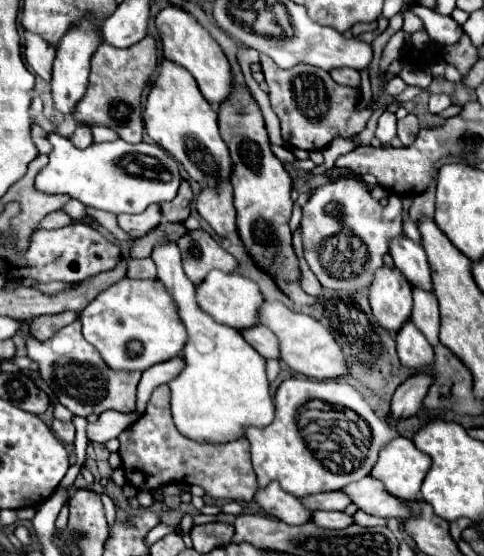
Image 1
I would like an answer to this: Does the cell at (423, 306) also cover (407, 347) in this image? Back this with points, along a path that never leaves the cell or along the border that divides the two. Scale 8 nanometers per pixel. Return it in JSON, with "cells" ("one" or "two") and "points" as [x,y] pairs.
{"cells":"two","points":[[411,319],[411,321],[424,333],[424,336],[428,339],[428,342],[433,347]]}

